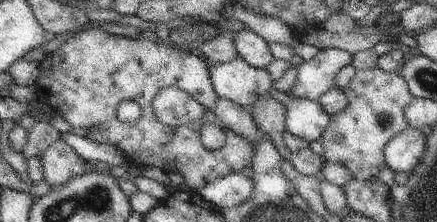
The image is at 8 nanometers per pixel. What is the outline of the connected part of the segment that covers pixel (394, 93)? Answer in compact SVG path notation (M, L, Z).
M373 67L371 70L358 70L349 86L344 87L344 91L348 98L347 108L331 117L327 130L319 138L325 150L322 158L325 163L337 162L337 164L343 164L356 181L373 180L377 178L381 168L386 165L384 148L387 143L398 137L410 126L405 109L414 101L414 96L409 90L405 77L399 71L389 72L379 67Z

